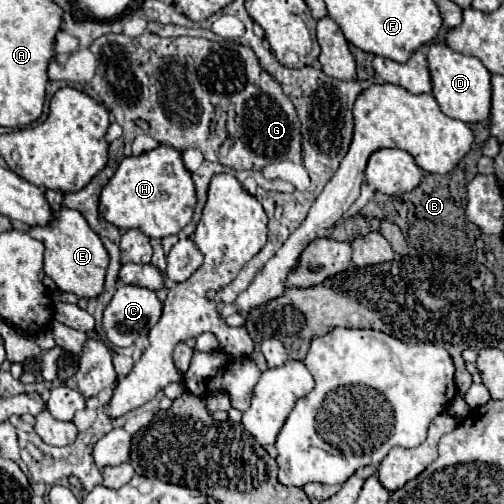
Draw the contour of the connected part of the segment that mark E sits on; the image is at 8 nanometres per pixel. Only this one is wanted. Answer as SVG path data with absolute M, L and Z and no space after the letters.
M58 209L54 211L54 219L46 227L28 227L26 229L32 237L44 243L44 271L52 281L58 285L58 289L74 293L82 299L96 299L104 291L104 277L108 269L108 251L104 249L104 243L100 237L90 229L88 221L74 211L74 209Z

